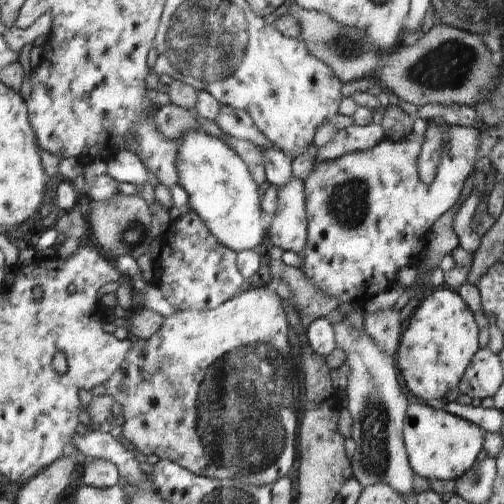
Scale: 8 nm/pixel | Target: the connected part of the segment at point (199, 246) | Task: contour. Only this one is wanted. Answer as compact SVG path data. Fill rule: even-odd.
M187 209L182 216L172 220L165 226L162 235L158 237L158 241L161 247L154 261L153 282L162 293L162 296L178 310L207 311L220 306L240 290L244 278L237 269L237 252L224 246L208 230L208 227L192 209Z

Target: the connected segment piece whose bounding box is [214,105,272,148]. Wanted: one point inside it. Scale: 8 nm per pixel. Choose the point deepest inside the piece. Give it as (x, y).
(236, 123)

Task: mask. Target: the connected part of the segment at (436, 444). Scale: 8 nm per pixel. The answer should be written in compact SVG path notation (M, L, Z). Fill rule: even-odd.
M427 403L409 404L403 422L403 441L411 469L428 480L460 478L476 464L486 434L477 424L458 418L444 409L434 409Z

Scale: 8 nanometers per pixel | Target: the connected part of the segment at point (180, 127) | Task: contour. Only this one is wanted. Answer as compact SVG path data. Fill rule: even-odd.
M172 103L161 106L154 115L154 120L158 132L166 139L175 141L182 136L183 132L201 129L188 109L180 108Z

